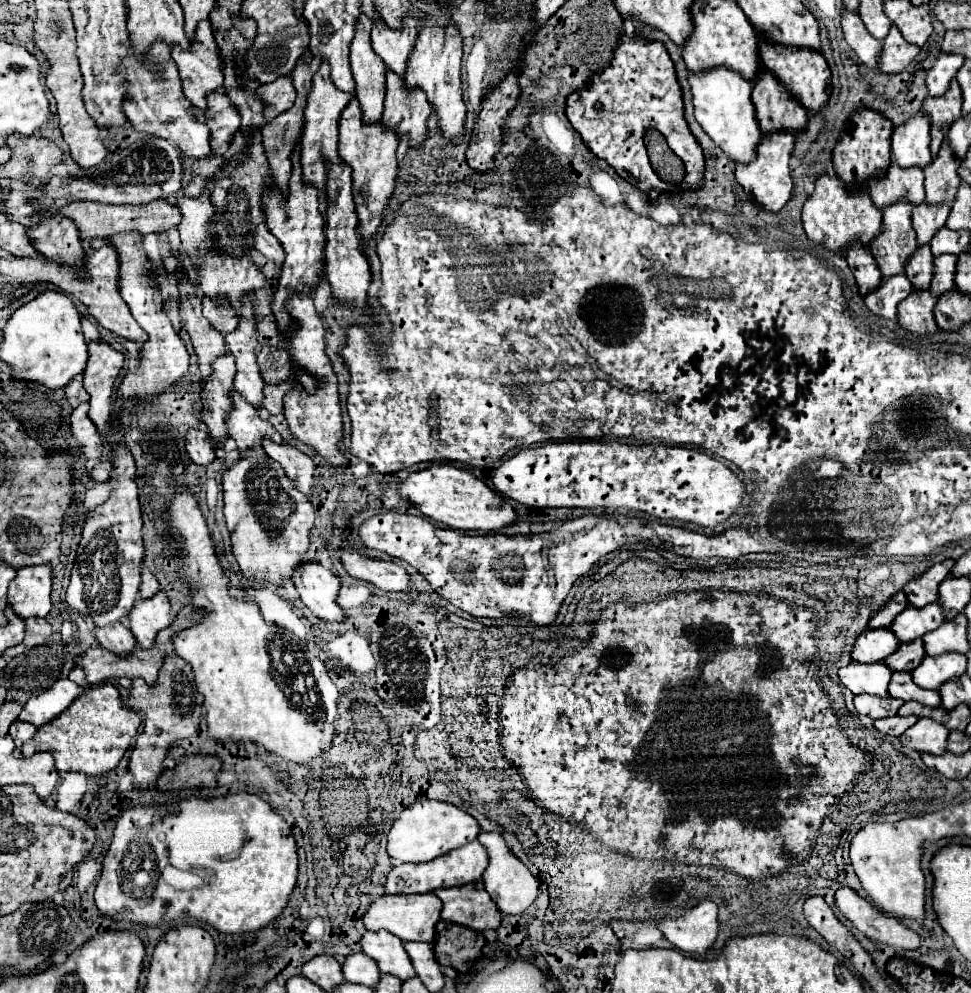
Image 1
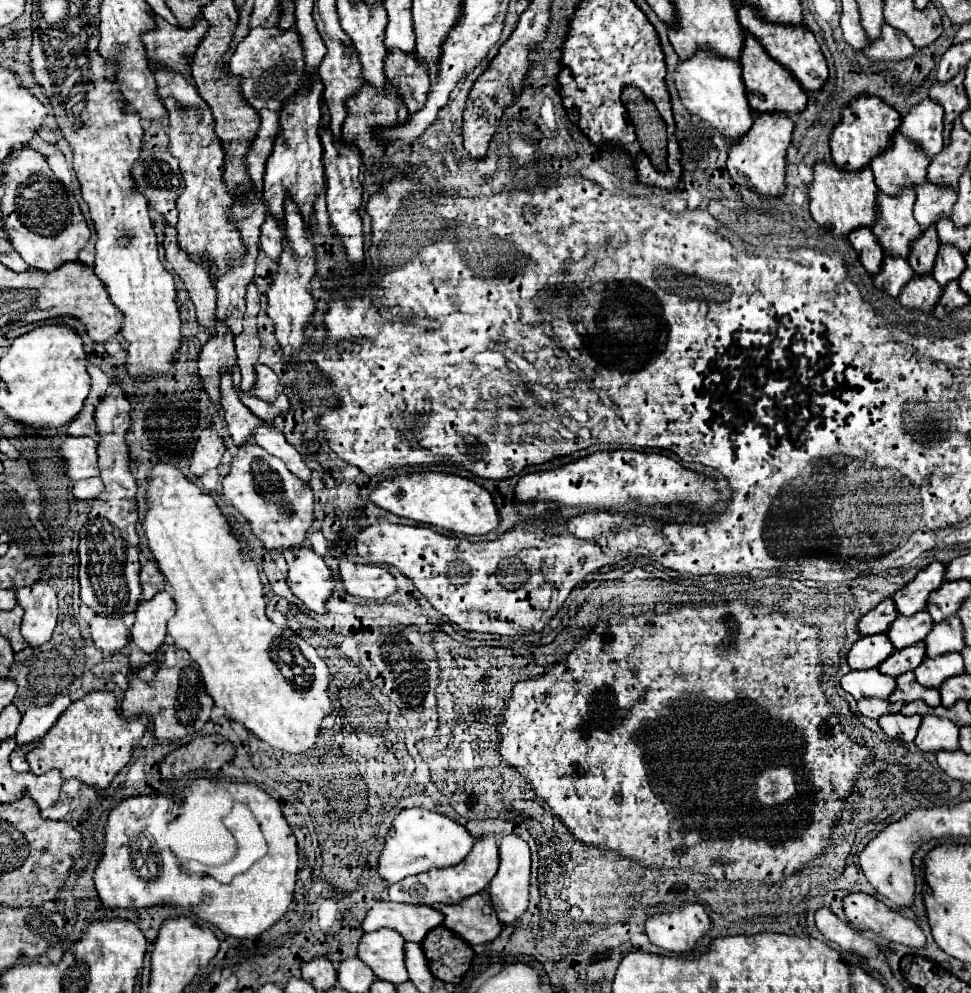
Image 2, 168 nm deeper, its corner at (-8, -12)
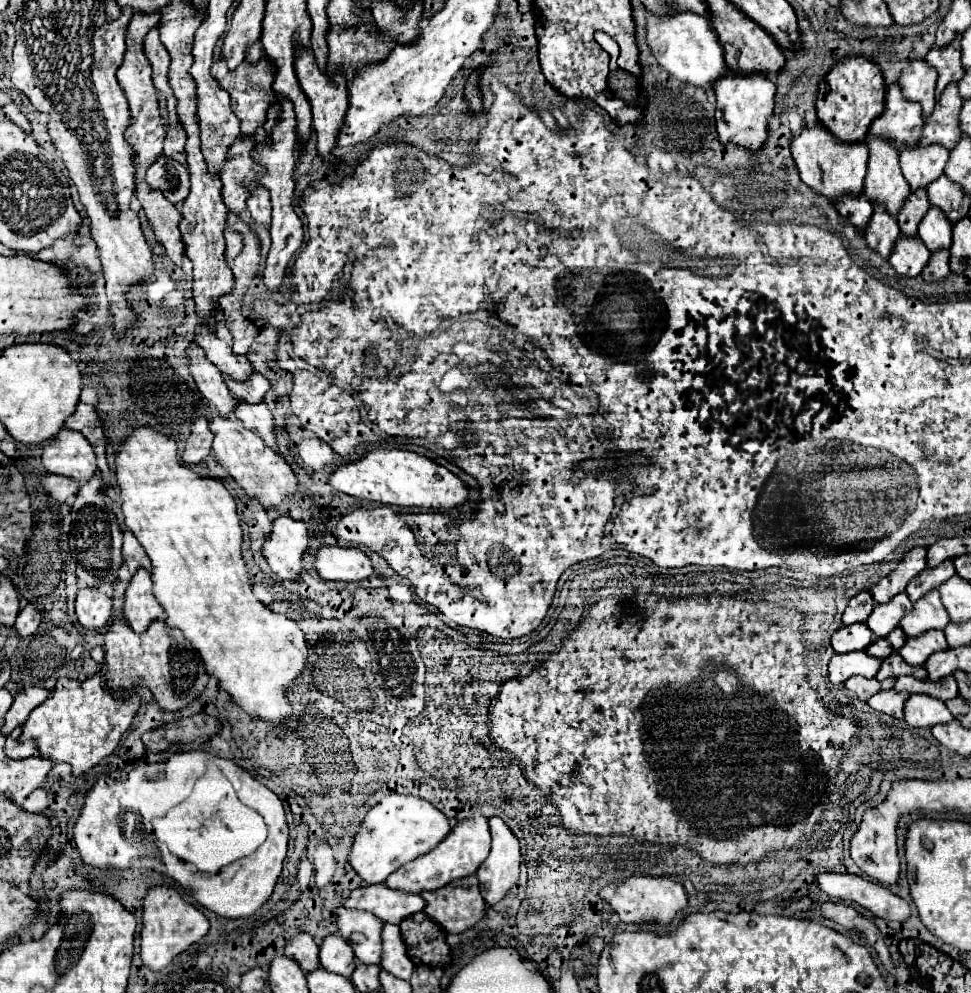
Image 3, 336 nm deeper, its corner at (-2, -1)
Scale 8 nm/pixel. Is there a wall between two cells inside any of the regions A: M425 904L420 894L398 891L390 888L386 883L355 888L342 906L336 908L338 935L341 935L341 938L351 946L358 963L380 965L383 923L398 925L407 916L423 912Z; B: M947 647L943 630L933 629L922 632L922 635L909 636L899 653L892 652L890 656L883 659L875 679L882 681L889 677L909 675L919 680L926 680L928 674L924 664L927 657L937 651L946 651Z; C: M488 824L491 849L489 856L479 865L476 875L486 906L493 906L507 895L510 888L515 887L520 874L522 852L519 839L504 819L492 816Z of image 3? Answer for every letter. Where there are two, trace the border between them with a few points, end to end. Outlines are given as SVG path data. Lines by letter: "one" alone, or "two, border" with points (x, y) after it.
A: two, border (342, 906), (369, 911), (384, 922)
B: two, border (897, 653), (908, 663), (923, 665)
C: one

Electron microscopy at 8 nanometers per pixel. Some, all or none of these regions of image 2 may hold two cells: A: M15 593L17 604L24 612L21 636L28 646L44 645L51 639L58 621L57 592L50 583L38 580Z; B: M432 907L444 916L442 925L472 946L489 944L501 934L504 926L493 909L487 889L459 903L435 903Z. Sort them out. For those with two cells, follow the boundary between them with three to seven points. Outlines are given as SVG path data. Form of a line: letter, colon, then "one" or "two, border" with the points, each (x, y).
A: one
B: one

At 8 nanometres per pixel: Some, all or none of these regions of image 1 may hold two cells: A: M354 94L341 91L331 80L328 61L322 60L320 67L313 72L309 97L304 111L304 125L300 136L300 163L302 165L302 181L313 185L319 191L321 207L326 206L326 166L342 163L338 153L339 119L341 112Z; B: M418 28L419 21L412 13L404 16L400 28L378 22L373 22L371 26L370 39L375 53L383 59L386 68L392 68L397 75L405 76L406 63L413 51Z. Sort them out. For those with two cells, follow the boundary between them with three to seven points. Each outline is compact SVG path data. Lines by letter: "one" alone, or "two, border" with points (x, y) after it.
A: one
B: one

